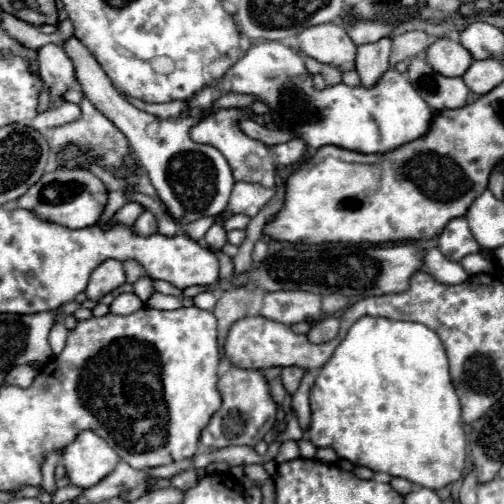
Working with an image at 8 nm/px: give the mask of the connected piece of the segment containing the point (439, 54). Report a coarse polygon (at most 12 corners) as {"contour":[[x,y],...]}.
{"contour":[[440,38],[426,60],[442,76],[464,76],[472,54],[454,38]]}

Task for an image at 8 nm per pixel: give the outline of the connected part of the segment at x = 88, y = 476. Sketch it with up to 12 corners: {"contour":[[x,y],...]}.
{"contour":[[92,430],[62,450],[70,482],[90,488],[116,468],[118,454]]}

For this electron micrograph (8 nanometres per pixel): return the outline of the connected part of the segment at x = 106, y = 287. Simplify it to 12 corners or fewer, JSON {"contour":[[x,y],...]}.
{"contour":[[106,260],[92,272],[86,294],[100,300],[126,282],[124,264]]}

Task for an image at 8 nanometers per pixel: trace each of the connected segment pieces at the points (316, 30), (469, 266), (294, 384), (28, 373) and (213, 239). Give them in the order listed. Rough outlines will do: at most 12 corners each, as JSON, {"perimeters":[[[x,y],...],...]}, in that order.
{"perimeters":[[[334,22],[306,28],[296,46],[322,64],[354,70],[358,46]],[[480,252],[466,256],[460,264],[470,276],[494,274],[494,262]],[[282,368],[284,388],[294,394],[306,370]],[[16,366],[6,384],[28,388],[38,368]],[[214,224],[204,240],[210,248],[220,250],[226,244],[226,228]]]}

